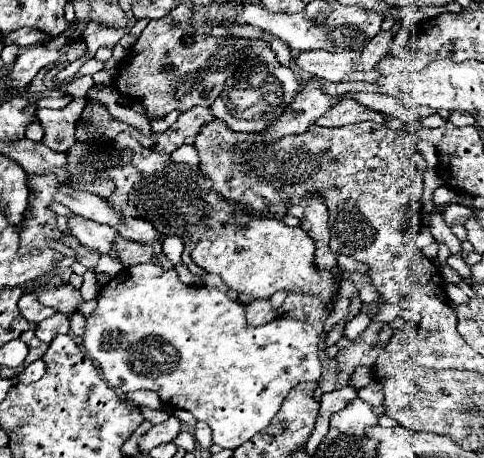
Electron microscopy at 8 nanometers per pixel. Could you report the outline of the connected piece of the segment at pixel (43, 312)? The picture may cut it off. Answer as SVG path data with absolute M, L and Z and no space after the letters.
M25 293L19 299L19 311L23 317L27 317L31 323L41 323L43 319L51 317L55 311L51 307L45 307L37 301L37 297L33 297L31 293Z

